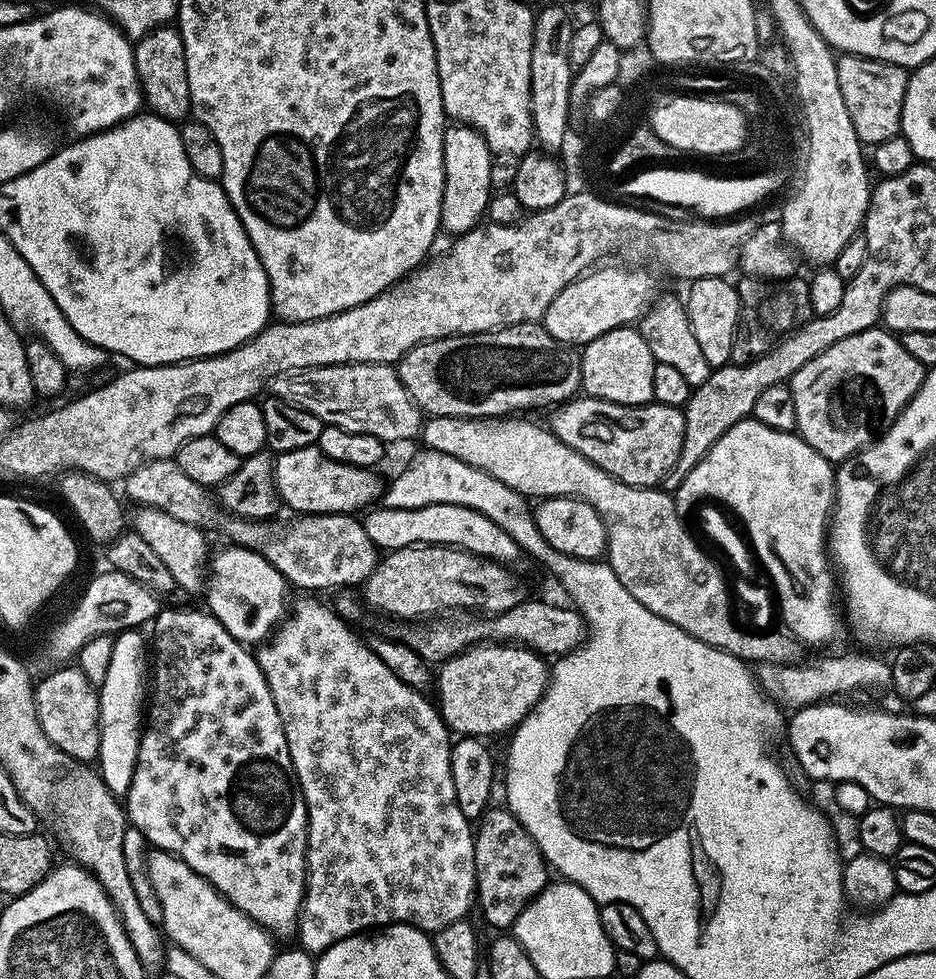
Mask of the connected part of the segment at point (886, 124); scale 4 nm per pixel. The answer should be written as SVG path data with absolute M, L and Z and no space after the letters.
M847 54L837 59L836 65L838 86L842 86L842 98L846 102L846 110L850 110L850 122L854 122L854 130L861 144L875 146L901 135L909 73L897 64L883 64L881 60L868 60L865 56Z

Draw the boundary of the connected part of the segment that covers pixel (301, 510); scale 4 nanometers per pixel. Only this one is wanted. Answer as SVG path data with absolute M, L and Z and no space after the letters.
M318 446L282 452L275 459L274 481L279 501L285 509L293 508L296 514L351 516L371 509L381 499L382 487L380 488L380 480L373 469L355 468L342 462L334 462L334 458L326 458L326 454L322 454Z

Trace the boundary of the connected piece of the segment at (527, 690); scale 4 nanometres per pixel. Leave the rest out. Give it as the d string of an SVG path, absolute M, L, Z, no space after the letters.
M481 643L468 651L461 653L452 660L446 661L439 669L440 672L440 700L438 699L438 711L444 717L444 723L448 726L448 731L460 738L489 738L488 736L504 736L515 733L520 723L535 712L536 707L540 705L540 699L548 690L550 683L550 664L549 661L537 651L533 651L527 646L513 646L511 643Z

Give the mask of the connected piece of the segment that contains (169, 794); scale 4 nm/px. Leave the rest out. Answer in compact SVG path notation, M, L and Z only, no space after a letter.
M172 608L161 611L160 615L154 621L154 629L156 628L156 648L154 644L154 684L156 680L156 689L151 689L150 692L150 711L146 716L146 731L140 737L140 754L138 756L138 766L134 774L134 782L132 789L126 797L126 811L131 824L131 827L139 830L142 835L148 839L149 845L153 849L161 852L168 852L172 856L176 856L182 862L186 862L186 866L190 866L190 870L194 870L203 880L208 880L221 896L231 902L239 912L246 914L251 920L260 918L260 927L264 928L273 937L297 935L298 929L295 928L294 922L300 922L300 911L304 908L304 889L308 883L308 807L306 806L306 798L300 789L300 779L296 776L294 770L294 762L290 758L290 746L286 742L286 734L282 726L282 718L278 714L278 706L274 702L274 694L270 690L270 686L264 677L264 671L260 669L259 659L255 655L252 656L245 645L239 644L233 636L226 630L226 626L222 626L222 622L218 622L216 617L209 614L207 611L191 612L188 608Z

